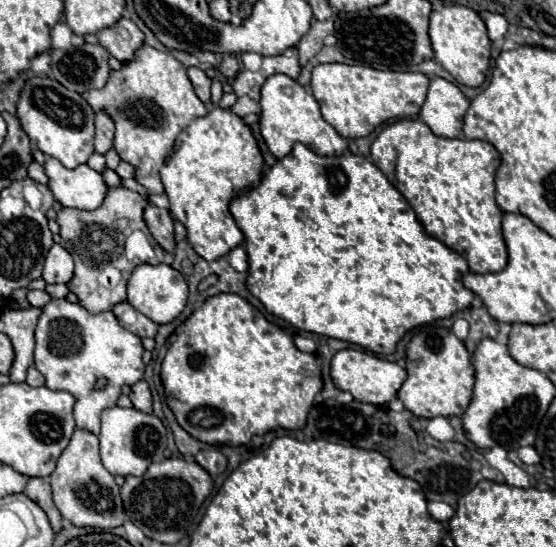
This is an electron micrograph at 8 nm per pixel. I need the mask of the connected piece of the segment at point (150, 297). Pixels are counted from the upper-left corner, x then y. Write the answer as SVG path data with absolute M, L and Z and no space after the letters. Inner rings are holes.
M141 264L133 270L129 284L127 284L127 300L131 306L135 306L141 314L145 314L155 324L169 324L173 322L185 308L187 302L187 284L181 272L171 268L169 264ZM159 296L165 296L165 300L159 300Z

